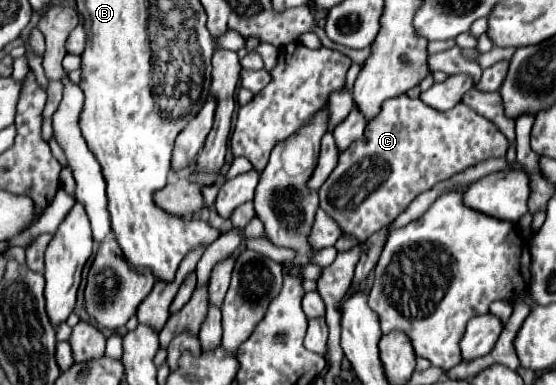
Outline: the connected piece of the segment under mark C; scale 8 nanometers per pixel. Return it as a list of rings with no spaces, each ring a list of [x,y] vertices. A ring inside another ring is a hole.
[[[402,93],[398,97],[392,97],[390,101],[384,101],[378,117],[368,121],[364,137],[354,141],[350,149],[340,153],[336,169],[318,191],[320,207],[334,221],[338,221],[346,235],[354,233],[354,237],[362,243],[378,229],[390,225],[418,193],[434,187],[444,179],[450,179],[452,175],[464,171],[470,165],[476,165],[478,161],[484,161],[488,157],[504,157],[506,151],[508,139],[498,131],[492,121],[478,115],[470,107],[458,103],[450,111],[436,111],[420,99],[410,99],[406,93]]]

